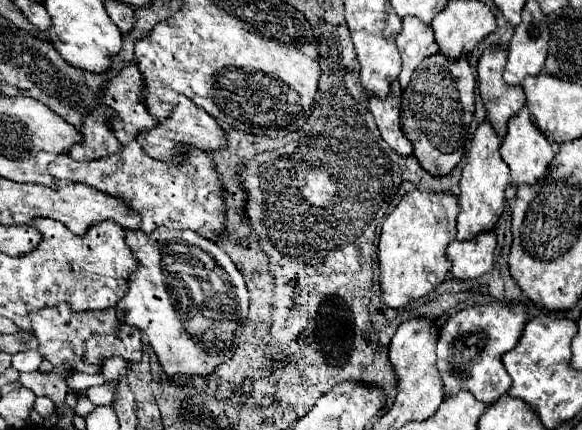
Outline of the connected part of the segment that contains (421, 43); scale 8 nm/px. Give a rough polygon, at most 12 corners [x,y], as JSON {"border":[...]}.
{"border":[[415,16],[403,18],[397,48],[401,88],[421,60],[439,52],[433,30]]}

